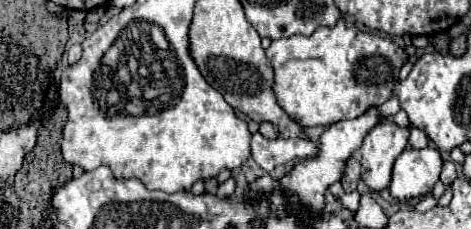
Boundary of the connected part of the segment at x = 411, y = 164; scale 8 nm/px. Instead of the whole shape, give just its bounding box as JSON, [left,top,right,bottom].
[391,147,441,199]

